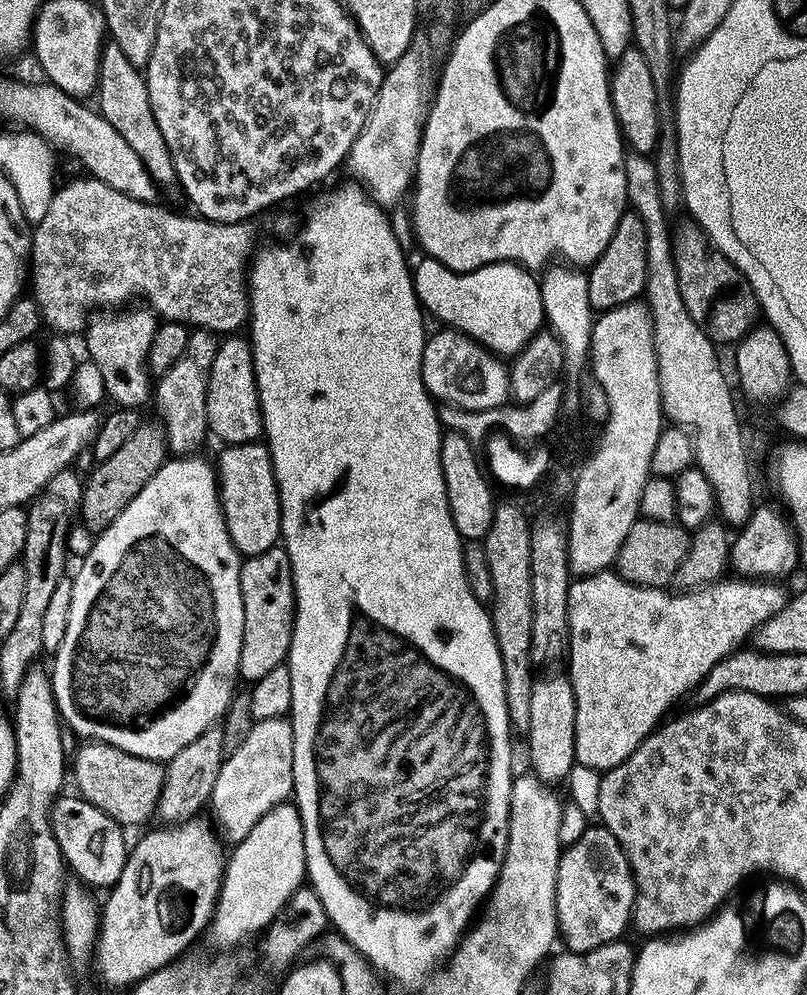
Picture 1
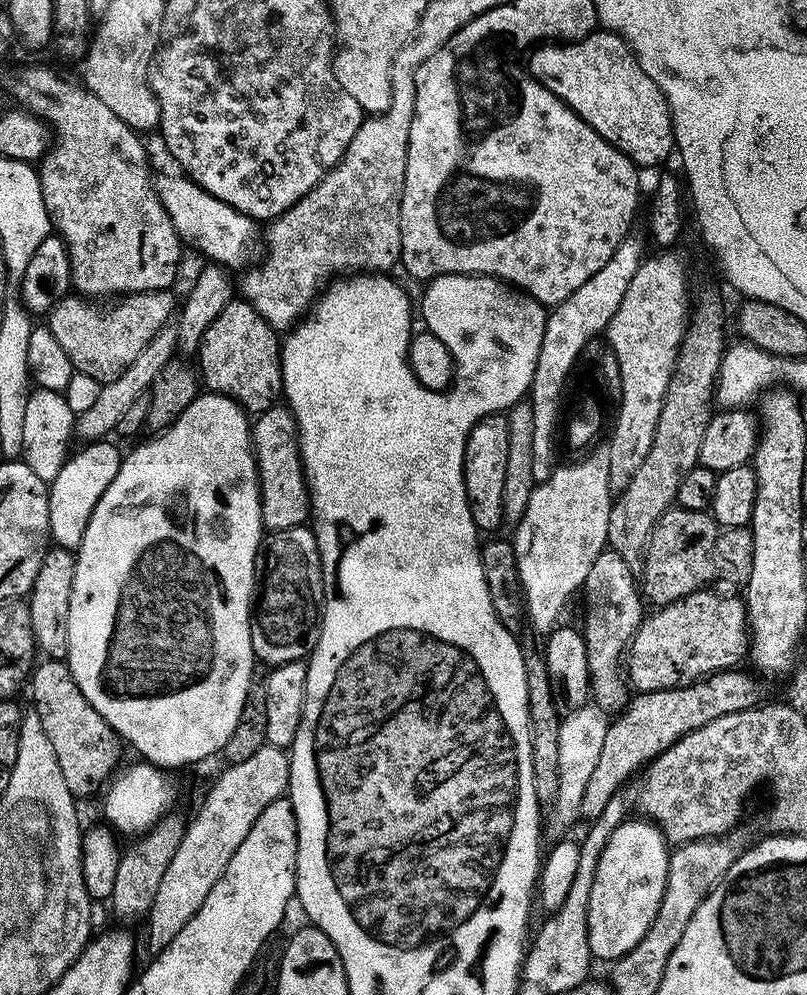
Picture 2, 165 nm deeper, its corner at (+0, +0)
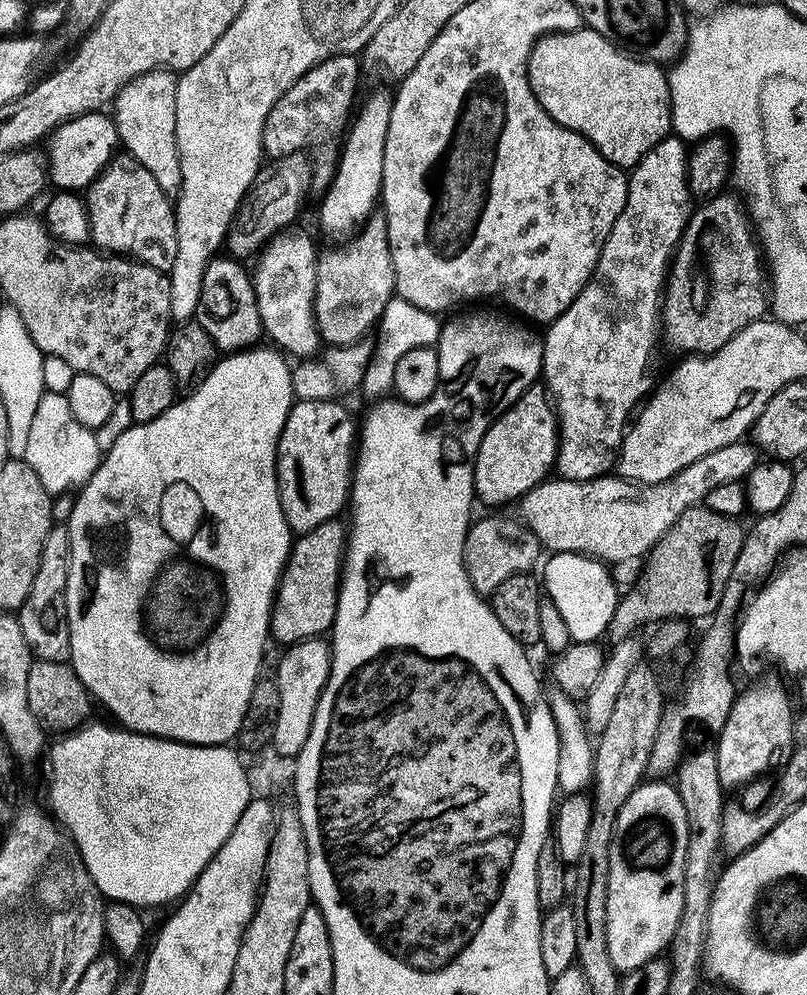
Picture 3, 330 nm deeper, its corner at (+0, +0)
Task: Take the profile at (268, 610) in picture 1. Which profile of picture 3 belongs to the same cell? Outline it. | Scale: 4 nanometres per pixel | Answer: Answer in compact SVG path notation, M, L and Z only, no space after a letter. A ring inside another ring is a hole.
M337 518L322 522L322 526L314 526L314 530L301 532L295 537L288 560L284 564L284 572L280 575L280 583L276 585L276 599L272 601L272 617L268 623L270 636L280 646L291 646L300 640L309 640L315 636L323 637L331 629L336 617L336 603L340 593L340 570L346 547L346 524Z

